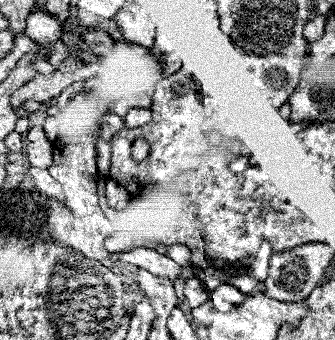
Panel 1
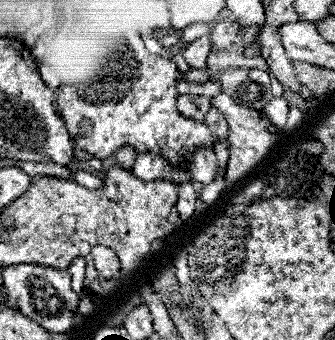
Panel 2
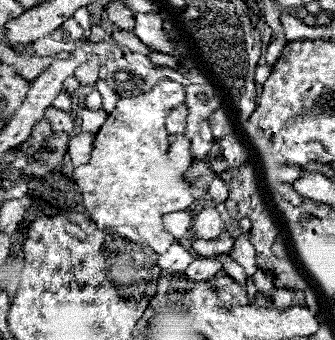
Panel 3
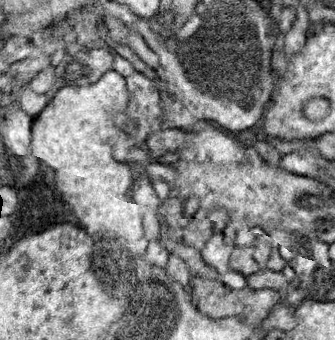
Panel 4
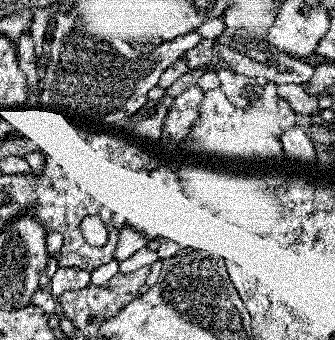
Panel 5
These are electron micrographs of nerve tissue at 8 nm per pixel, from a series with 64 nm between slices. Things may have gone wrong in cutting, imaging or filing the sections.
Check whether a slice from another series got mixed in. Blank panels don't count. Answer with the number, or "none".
none

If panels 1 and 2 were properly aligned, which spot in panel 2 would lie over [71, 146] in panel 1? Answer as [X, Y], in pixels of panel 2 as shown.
[261, 133]

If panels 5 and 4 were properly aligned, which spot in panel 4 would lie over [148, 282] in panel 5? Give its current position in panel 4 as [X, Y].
[190, 296]

